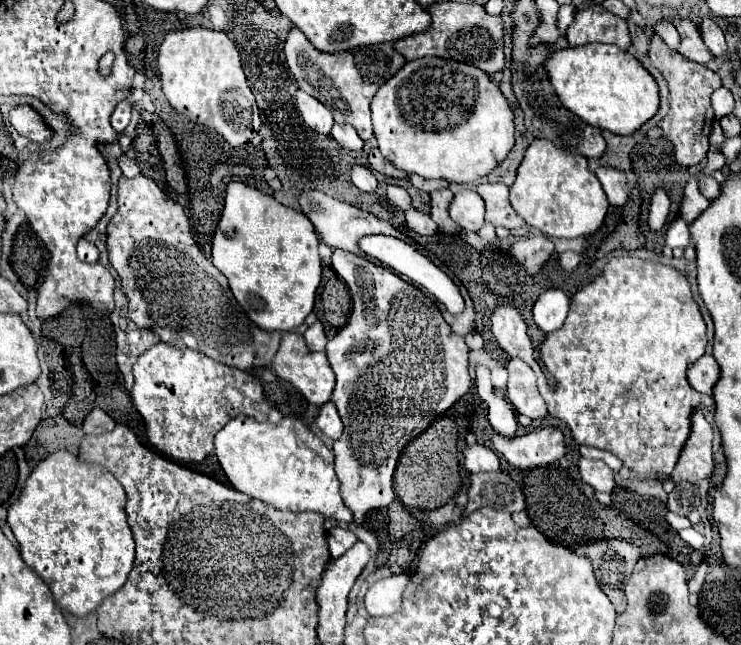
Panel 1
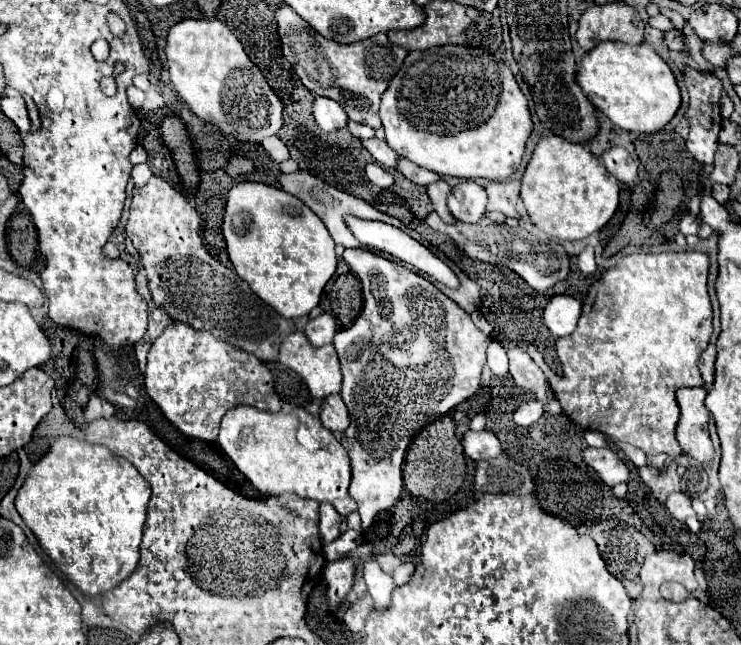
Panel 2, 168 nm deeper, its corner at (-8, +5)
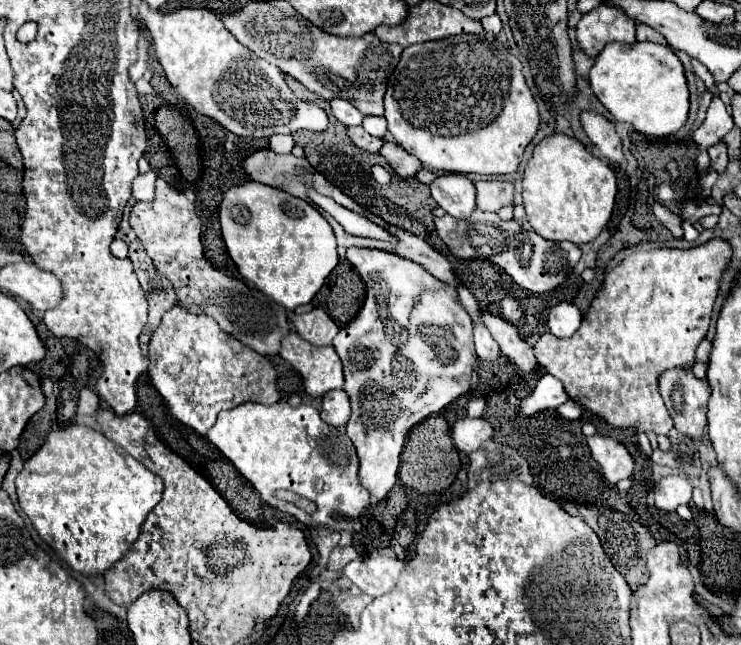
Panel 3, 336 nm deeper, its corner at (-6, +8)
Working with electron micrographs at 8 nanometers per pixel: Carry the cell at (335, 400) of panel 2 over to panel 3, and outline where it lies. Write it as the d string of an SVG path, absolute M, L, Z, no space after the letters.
M328 391L322 401L322 419L332 427L344 427L350 419L350 399L346 391Z

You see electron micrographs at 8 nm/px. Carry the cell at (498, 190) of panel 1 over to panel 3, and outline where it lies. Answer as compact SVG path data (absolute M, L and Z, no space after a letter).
M480 179L474 183L476 187L476 207L482 211L498 211L506 205L512 205L514 185L510 181L498 179Z

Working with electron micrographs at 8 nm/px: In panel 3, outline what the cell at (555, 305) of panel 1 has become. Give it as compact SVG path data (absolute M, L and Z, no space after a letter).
M562 301L556 307L552 307L552 311L549 311L547 325L552 335L566 339L578 331L580 321L582 321L582 315L578 307L574 303Z

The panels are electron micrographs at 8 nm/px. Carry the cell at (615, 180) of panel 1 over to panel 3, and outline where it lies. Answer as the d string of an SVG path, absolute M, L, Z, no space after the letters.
M582 111L580 113L580 123L586 131L586 135L592 139L592 143L600 149L600 153L612 161L620 163L624 159L622 155L622 139L616 133L616 125L606 119L604 115L596 111Z

